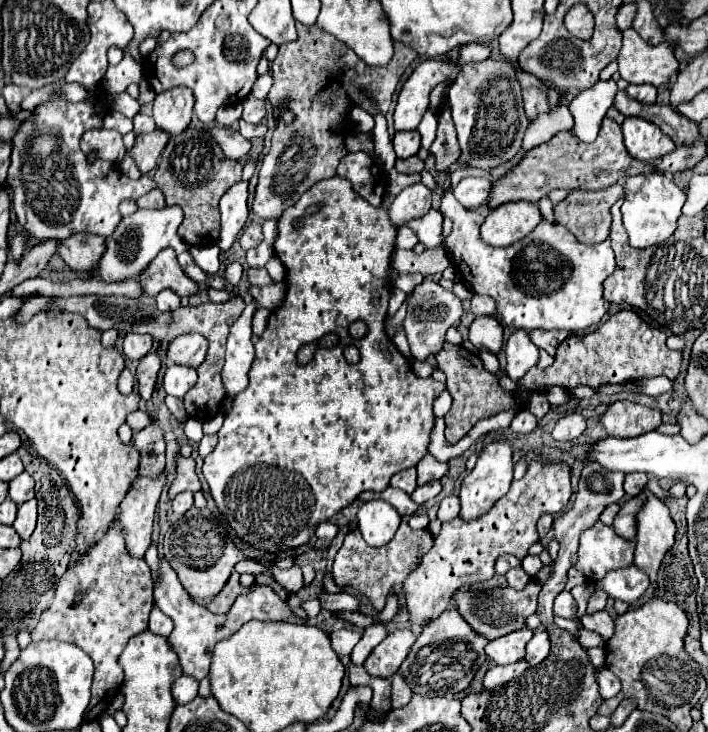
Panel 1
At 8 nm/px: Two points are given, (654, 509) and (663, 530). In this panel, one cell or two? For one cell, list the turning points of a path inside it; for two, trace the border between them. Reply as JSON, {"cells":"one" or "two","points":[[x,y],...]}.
{"cells":"one","points":[[658,520]]}

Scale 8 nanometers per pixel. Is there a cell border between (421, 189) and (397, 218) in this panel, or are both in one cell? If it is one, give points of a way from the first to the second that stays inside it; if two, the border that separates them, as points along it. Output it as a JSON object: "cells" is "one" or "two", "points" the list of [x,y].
{"cells":"one","points":[[405,199]]}

